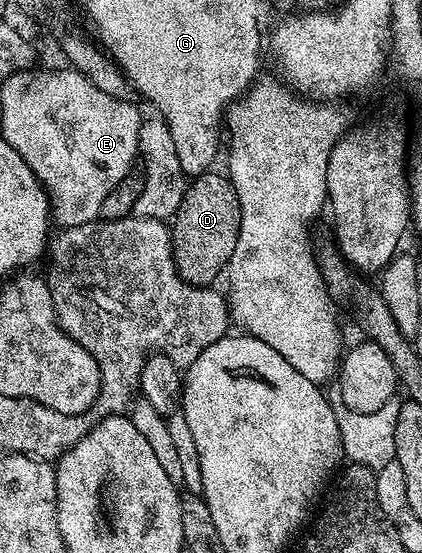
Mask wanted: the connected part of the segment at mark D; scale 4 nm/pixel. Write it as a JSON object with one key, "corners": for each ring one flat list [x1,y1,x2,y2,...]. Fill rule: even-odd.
{"corners":[[207,171,199,177,193,178,187,184,186,194,180,207,174,212,170,238,174,248,174,261,178,264,178,273,189,285,215,284,218,276,227,272,232,251,236,251,236,239,240,239,240,199,236,195,236,187,231,183,229,176,222,177,215,171]]}

